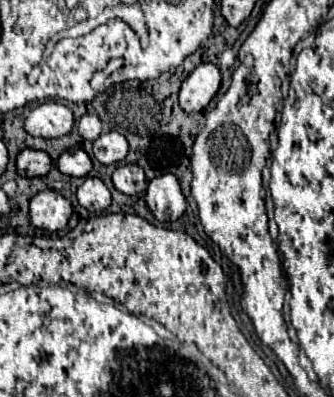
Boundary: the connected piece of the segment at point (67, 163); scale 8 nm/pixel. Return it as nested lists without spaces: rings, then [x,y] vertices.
[[[70,147],[60,155],[58,169],[60,169],[60,173],[70,175],[70,177],[86,177],[92,169],[92,161],[84,153],[82,147]]]

